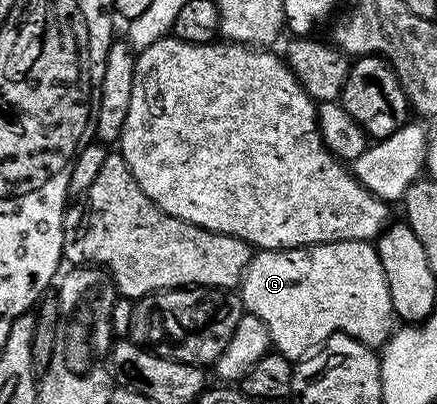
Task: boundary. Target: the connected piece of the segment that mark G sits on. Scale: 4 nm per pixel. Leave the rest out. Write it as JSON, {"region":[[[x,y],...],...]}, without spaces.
{"region":[[[326,242],[302,250],[259,250],[243,273],[241,301],[246,313],[257,316],[269,328],[272,347],[292,360],[306,358],[335,334],[348,334],[379,348],[397,326],[385,268],[381,268],[379,254],[371,242]]]}

